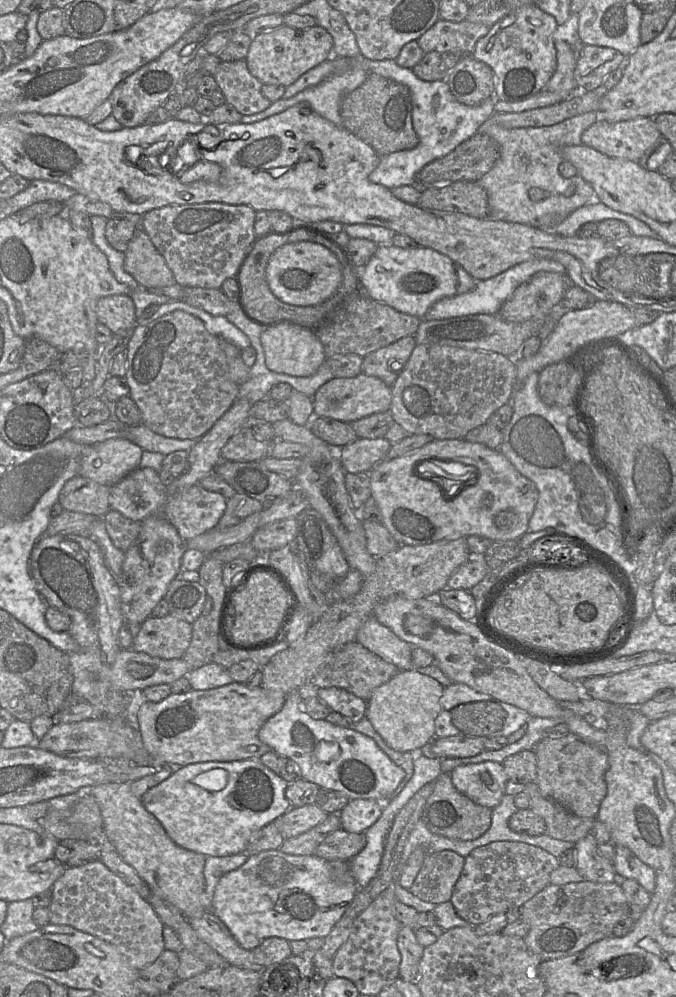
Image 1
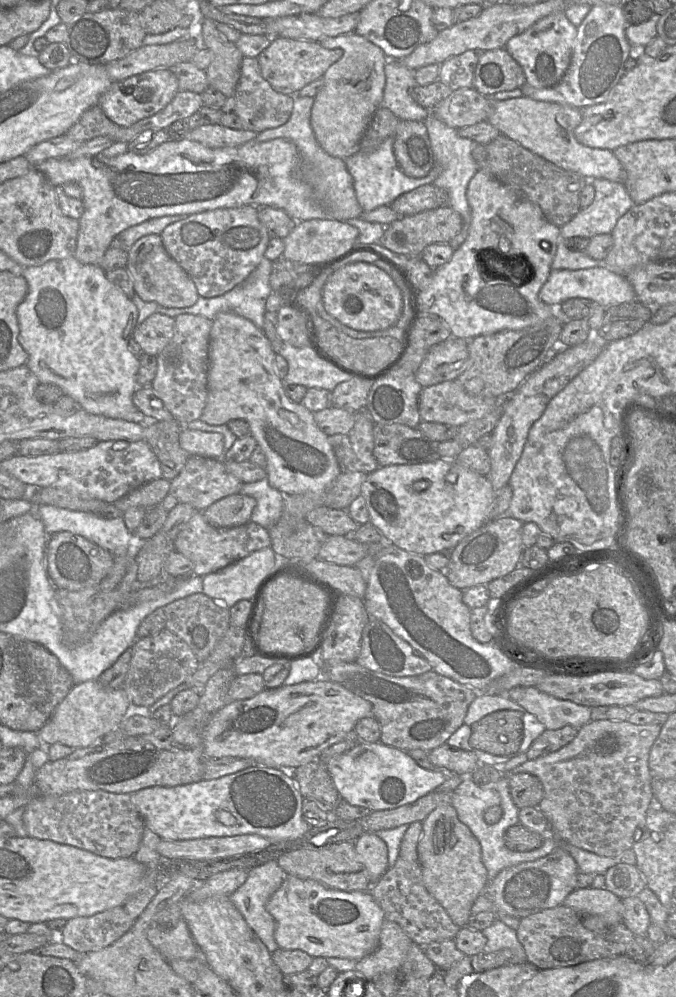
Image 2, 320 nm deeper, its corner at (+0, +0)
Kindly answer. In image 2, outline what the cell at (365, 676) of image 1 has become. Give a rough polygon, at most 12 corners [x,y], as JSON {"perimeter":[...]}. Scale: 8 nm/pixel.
{"perimeter":[[355,662],[321,678],[372,705],[380,742],[431,751],[464,724],[473,688],[435,671]]}

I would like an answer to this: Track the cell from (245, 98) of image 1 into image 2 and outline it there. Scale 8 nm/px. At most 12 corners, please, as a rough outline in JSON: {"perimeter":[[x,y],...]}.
{"perimeter":[[243,57],[233,97],[244,129],[285,124],[293,97],[261,76],[257,58]]}

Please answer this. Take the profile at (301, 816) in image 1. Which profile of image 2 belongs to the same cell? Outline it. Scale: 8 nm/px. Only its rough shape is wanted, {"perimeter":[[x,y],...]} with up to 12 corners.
{"perimeter":[[257,834],[162,840],[163,860],[219,860],[261,851]]}

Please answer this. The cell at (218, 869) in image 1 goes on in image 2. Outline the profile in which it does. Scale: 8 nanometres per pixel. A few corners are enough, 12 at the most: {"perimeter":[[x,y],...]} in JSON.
{"perimeter":[[277,861],[248,871],[229,897],[270,953],[279,949],[266,910],[286,873]]}

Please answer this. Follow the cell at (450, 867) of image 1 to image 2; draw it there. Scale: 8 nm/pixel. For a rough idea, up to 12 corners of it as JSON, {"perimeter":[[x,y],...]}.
{"perimeter":[[408,825],[394,866],[371,886],[386,920],[421,947],[460,927],[428,892]]}

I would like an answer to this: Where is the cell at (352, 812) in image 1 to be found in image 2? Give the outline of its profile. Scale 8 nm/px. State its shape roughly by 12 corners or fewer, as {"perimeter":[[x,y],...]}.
{"perimeter":[[374,832],[353,843],[375,883],[389,869],[386,843]]}

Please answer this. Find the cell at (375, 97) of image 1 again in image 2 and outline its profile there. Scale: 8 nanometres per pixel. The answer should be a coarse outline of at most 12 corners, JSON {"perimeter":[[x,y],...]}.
{"perimeter":[[400,121],[393,152],[408,177],[435,164],[422,121]]}

